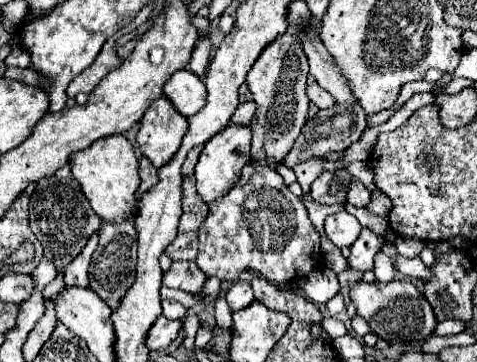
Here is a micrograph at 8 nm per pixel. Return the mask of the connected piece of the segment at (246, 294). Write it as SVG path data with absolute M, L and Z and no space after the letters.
M236 281L236 283L232 283L232 287L226 291L226 301L228 301L228 305L230 305L232 311L240 311L240 309L248 307L254 301L250 283L248 281Z

